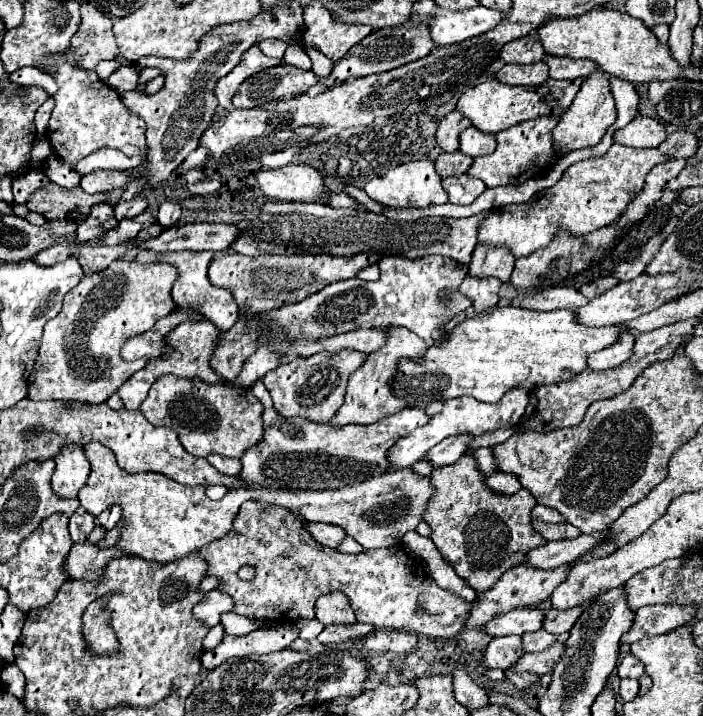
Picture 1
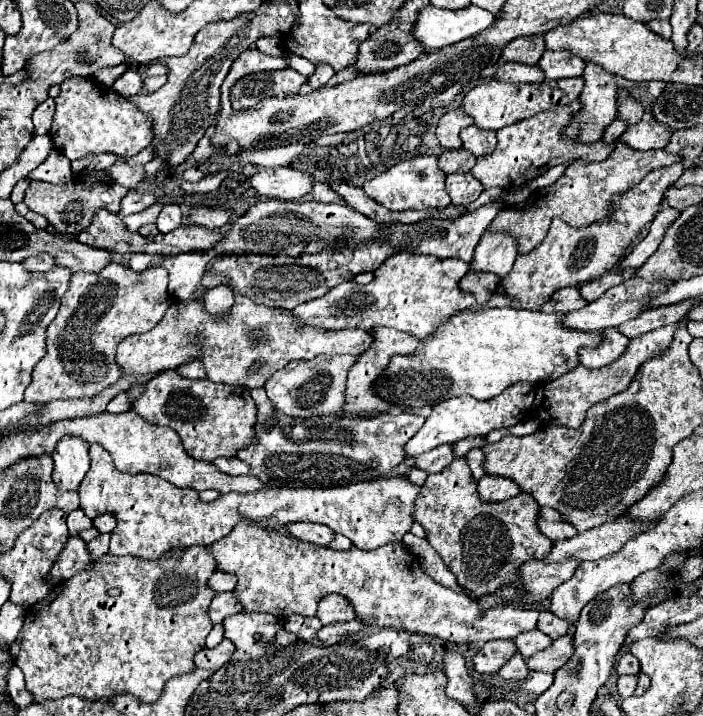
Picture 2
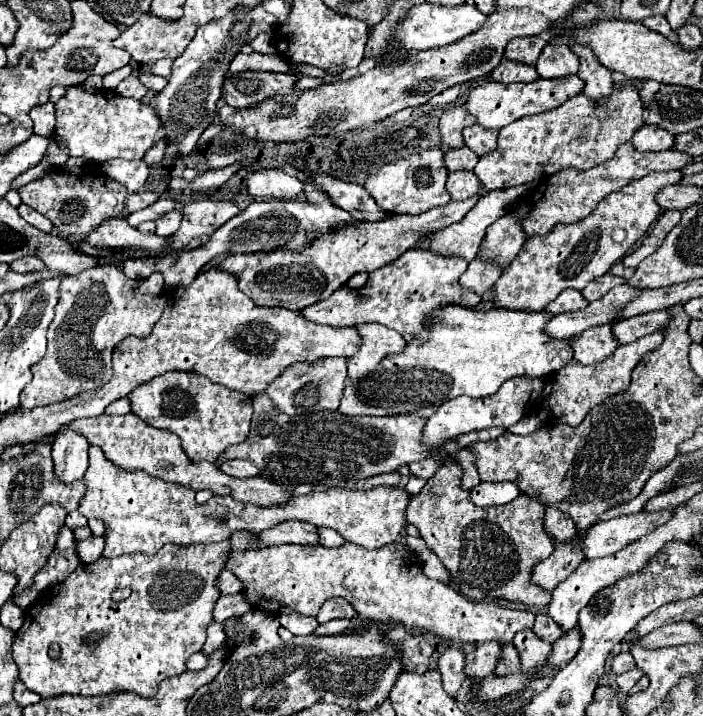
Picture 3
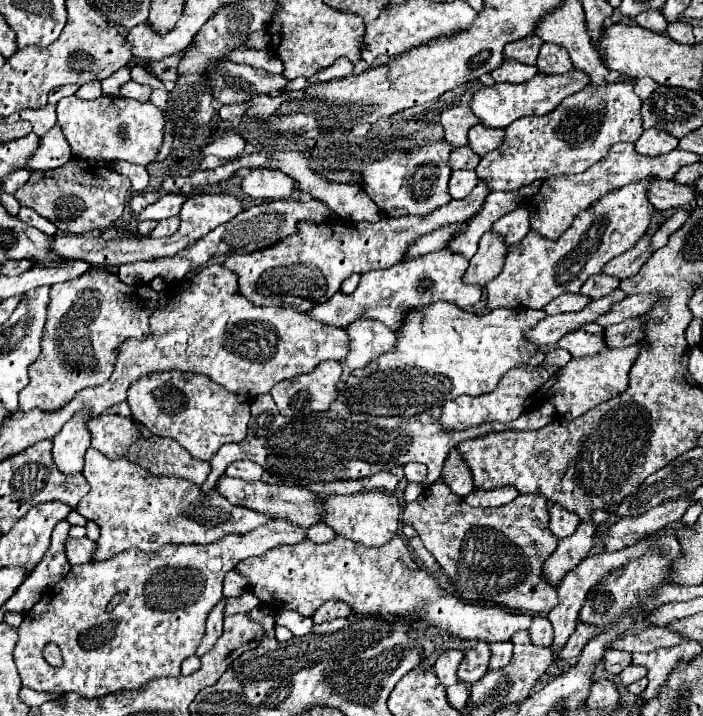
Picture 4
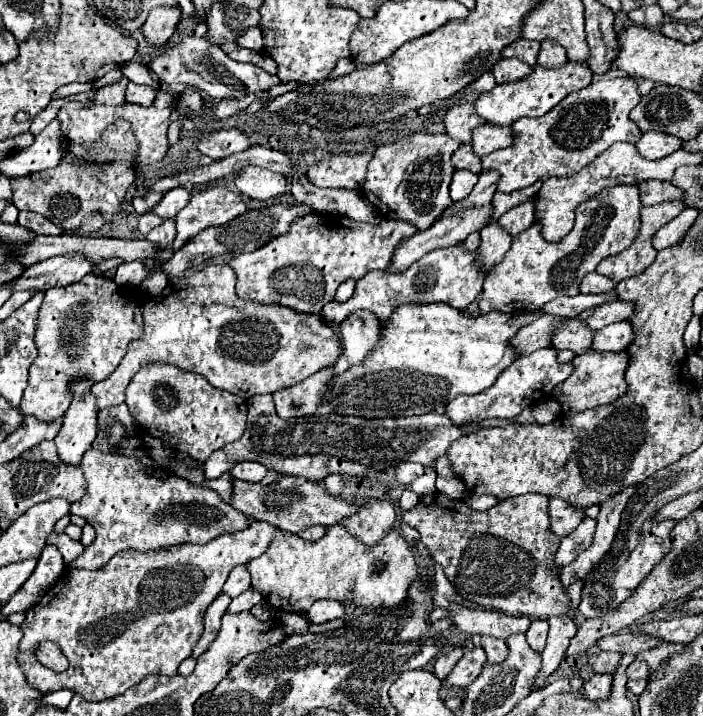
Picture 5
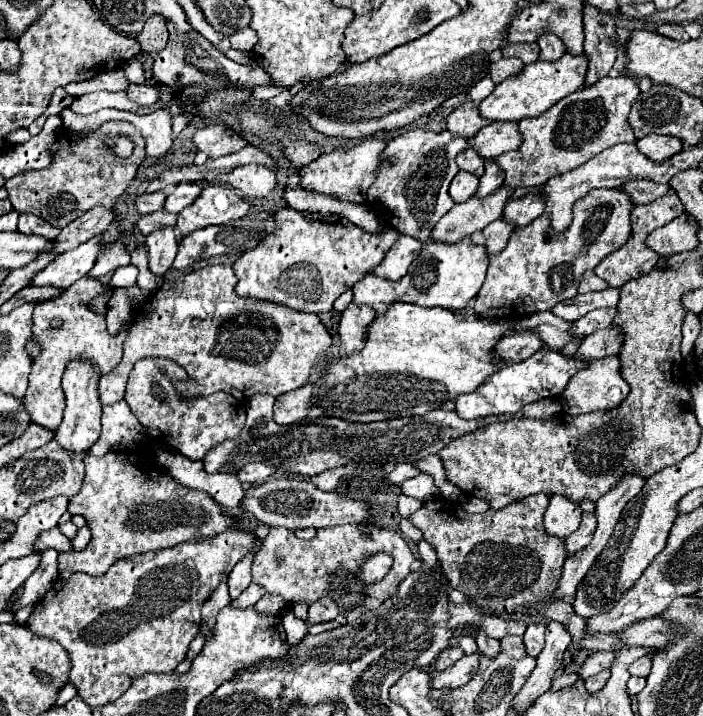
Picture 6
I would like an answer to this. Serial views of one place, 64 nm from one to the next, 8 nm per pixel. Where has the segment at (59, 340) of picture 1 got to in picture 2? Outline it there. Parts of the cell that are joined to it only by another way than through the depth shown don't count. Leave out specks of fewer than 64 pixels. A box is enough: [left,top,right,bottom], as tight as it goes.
[24,264,170,404]

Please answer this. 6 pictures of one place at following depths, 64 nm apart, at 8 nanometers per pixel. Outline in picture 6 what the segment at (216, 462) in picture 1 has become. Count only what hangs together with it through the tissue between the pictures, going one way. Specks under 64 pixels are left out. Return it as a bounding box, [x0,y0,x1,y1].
[238,462,276,484]

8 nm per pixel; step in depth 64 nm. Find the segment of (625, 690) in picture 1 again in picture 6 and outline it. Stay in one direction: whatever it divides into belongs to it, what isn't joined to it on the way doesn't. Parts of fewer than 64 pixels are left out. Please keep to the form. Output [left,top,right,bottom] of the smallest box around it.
[630,656,652,676]

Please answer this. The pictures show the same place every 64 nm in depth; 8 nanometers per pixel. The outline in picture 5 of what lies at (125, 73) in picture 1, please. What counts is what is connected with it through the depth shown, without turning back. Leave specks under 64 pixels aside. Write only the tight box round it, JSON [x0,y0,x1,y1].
[126,82,156,106]

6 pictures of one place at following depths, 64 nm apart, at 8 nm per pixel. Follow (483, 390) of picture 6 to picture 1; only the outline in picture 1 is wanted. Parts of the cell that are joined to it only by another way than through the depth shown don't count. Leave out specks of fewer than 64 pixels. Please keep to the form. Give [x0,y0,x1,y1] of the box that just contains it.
[388,388,528,470]

